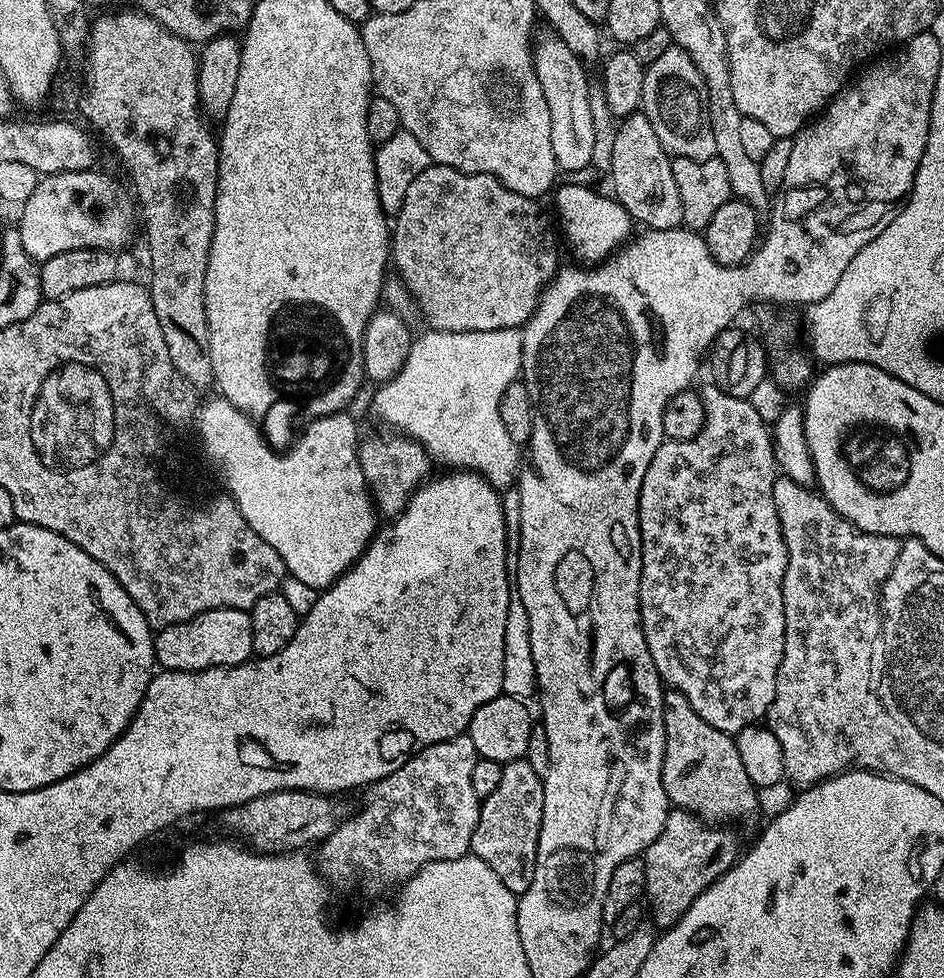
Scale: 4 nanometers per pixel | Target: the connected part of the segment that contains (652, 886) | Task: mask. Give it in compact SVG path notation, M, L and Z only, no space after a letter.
M673 807L669 811L666 826L662 826L662 834L658 834L658 838L654 838L654 842L650 842L650 846L642 853L646 870L644 891L647 903L652 903L651 923L657 929L673 928L682 918L682 914L686 914L686 910L690 910L694 898L698 898L698 894L705 892L723 872L732 869L732 865L741 855L742 847L740 848L735 834L730 829L731 827L728 826L713 826L711 823L701 820L699 816L695 816L693 812L687 812L685 808Z

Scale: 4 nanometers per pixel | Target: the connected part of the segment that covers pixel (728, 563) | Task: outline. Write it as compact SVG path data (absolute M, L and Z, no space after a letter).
M708 382L705 388L699 389L700 399L704 405L704 428L693 440L665 439L660 449L642 478L640 491L640 553L642 570L640 571L640 625L654 658L656 672L668 688L686 694L686 702L694 706L698 718L710 722L714 730L729 734L740 732L743 728L755 725L767 717L774 702L778 686L778 666L782 666L782 654L786 642L786 614L782 606L782 582L786 574L786 542L782 538L782 526L778 522L778 510L774 510L774 482L778 475L776 455L772 449L772 433L769 425L758 418L758 410L750 401L734 398L726 394L715 383Z

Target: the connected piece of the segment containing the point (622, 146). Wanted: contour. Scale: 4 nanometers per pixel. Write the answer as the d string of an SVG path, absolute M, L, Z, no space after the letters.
M643 110L631 112L619 121L614 134L614 158L610 158L610 179L615 200L632 215L637 225L644 224L640 226L648 230L670 230L683 225L682 198L678 198L678 185L674 182L672 156L664 149L662 142L658 142L658 134L654 134L654 126L650 126L650 118Z

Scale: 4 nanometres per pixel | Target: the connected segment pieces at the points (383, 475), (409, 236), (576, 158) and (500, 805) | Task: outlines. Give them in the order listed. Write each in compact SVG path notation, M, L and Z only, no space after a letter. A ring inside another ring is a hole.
M403 434L388 435L392 436L368 436L365 440L363 437L358 447L362 474L364 481L368 483L373 505L381 517L394 518L399 512L404 511L412 493L429 479L434 461L417 440Z
M429 163L426 170L422 170L422 174L418 174L418 178L414 178L414 182L410 182L410 187L406 190L406 198L402 198L402 206L400 211L395 213L394 223L390 228L390 260L400 271L399 279L402 281L405 288L408 289L408 295L412 297L415 307L417 309L421 308L424 311L424 316L428 319L427 327L429 329L435 330L437 332L485 332L486 330L502 330L503 328L520 328L527 320L532 317L534 310L536 309L536 304L540 300L540 293L544 291L549 280L556 275L558 271L558 263L556 264L556 236L555 231L548 232L548 228L544 225L544 220L540 217L540 208L535 199L530 196L523 196L518 194L514 190L510 190L504 183L502 183L497 176L491 176L490 174L478 174L477 172L459 172L454 170L450 166L442 166L441 164ZM500 264L504 264L504 280L508 284L500 284Z
M555 34L547 35L535 41L532 61L534 70L538 74L538 82L542 82L546 102L550 106L550 122L552 123L550 146L554 146L556 166L561 173L580 172L584 167L587 169L591 165L594 154L594 118L590 118L590 98L588 97L590 81L588 81L587 74L584 73L586 64L574 54L574 50L570 50L570 46L566 46L566 42L559 40Z
M527 758L512 760L504 765L502 782L498 782L498 790L490 794L480 805L478 826L474 826L474 838L470 849L471 855L482 858L498 878L502 878L502 886L519 898L530 886L530 878L534 878L534 862L538 858L538 834L542 830L542 806L544 805L544 781L530 767Z

